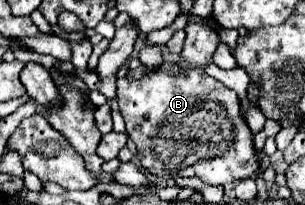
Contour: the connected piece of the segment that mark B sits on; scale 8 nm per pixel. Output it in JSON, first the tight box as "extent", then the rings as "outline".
{"extent":[117,65,257,185],"outline":[[[183,65],[187,75],[171,77],[163,71],[149,73],[137,81],[117,79],[117,101],[121,115],[127,125],[127,133],[131,141],[139,149],[141,165],[153,175],[183,175],[183,177],[199,177],[209,185],[225,185],[239,179],[255,179],[257,177],[257,155],[253,149],[253,135],[245,121],[239,121],[239,97],[233,89],[225,87],[221,81],[209,77],[203,69],[191,69]]]}

